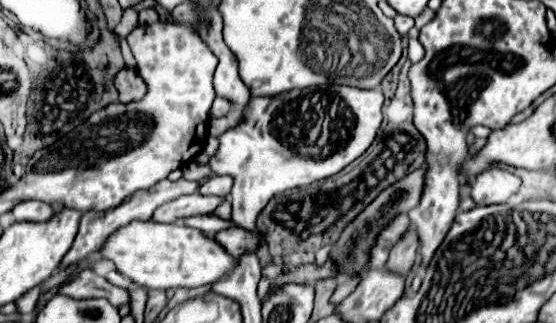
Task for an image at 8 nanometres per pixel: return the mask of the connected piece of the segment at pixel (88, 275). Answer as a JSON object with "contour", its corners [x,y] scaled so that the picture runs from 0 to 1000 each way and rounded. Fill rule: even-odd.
{"contour":[[[151,833],[133,870],[126,870],[122,882],[115,882],[108,895],[108,907],[112,913],[122,913],[122,920],[133,920],[133,926],[187,920],[205,950],[234,944],[234,907],[230,907],[230,895],[219,895],[219,889],[201,882],[198,870],[191,870],[187,858],[180,858],[165,833]]]}

